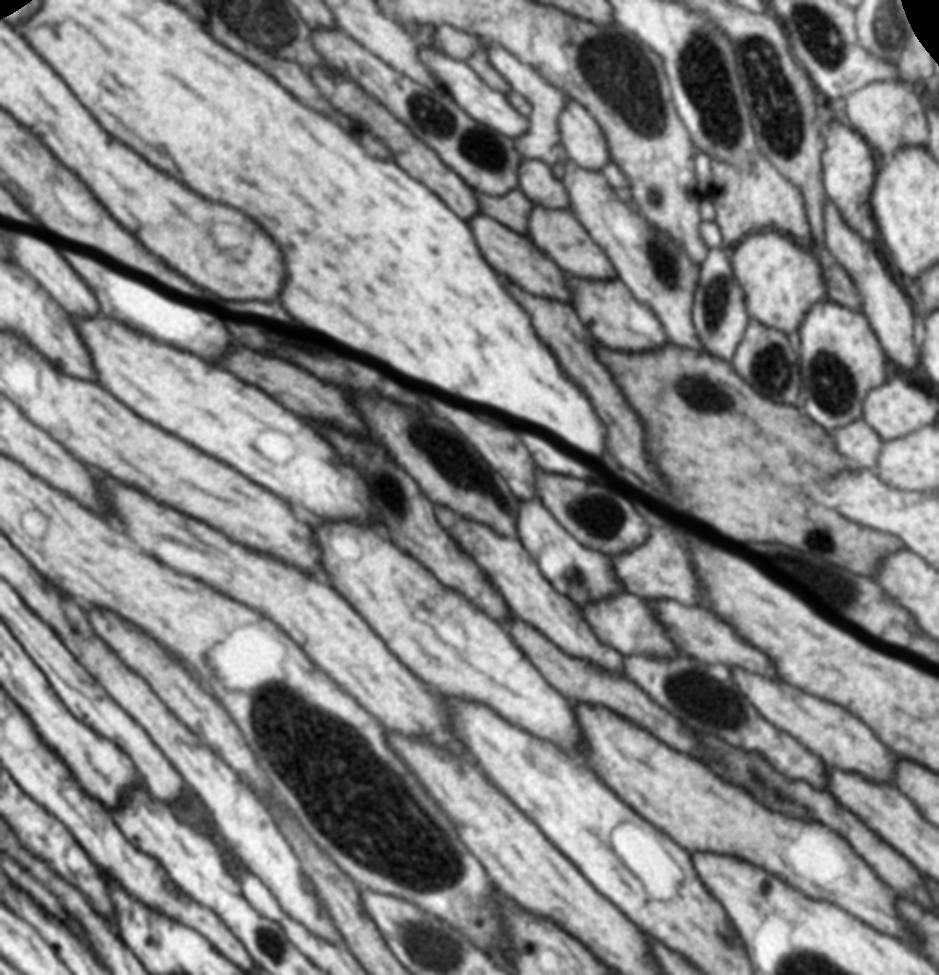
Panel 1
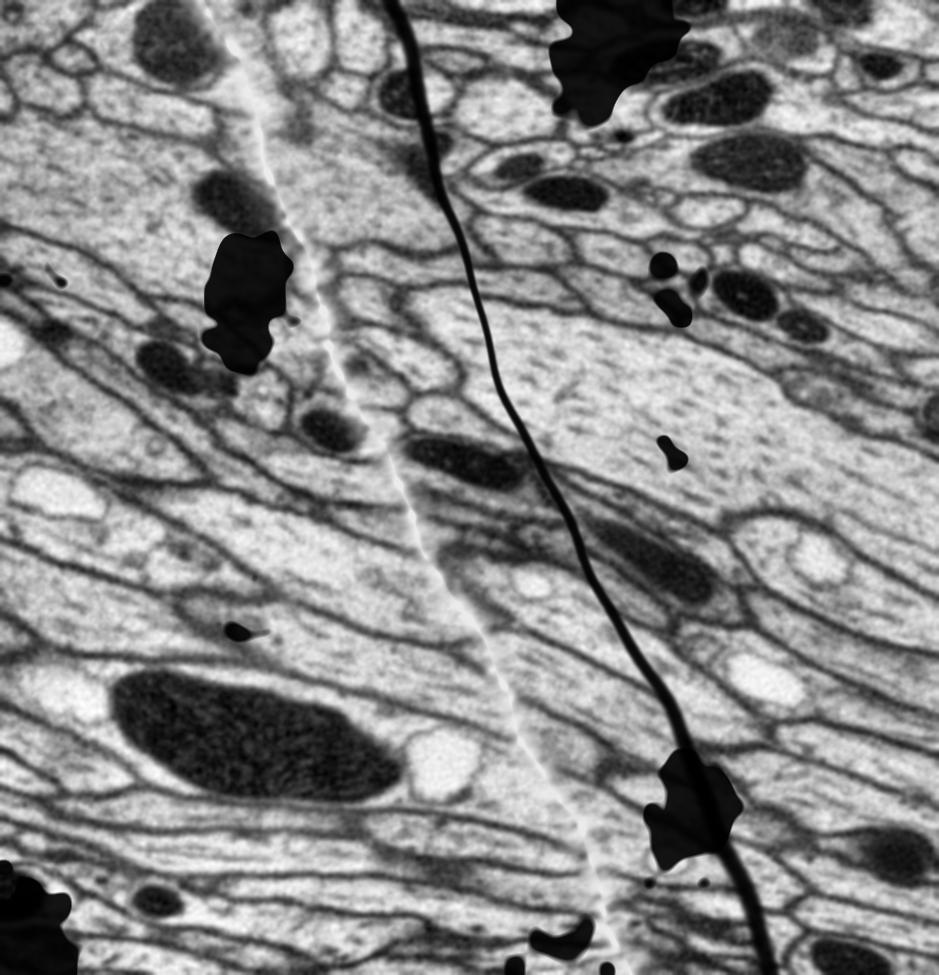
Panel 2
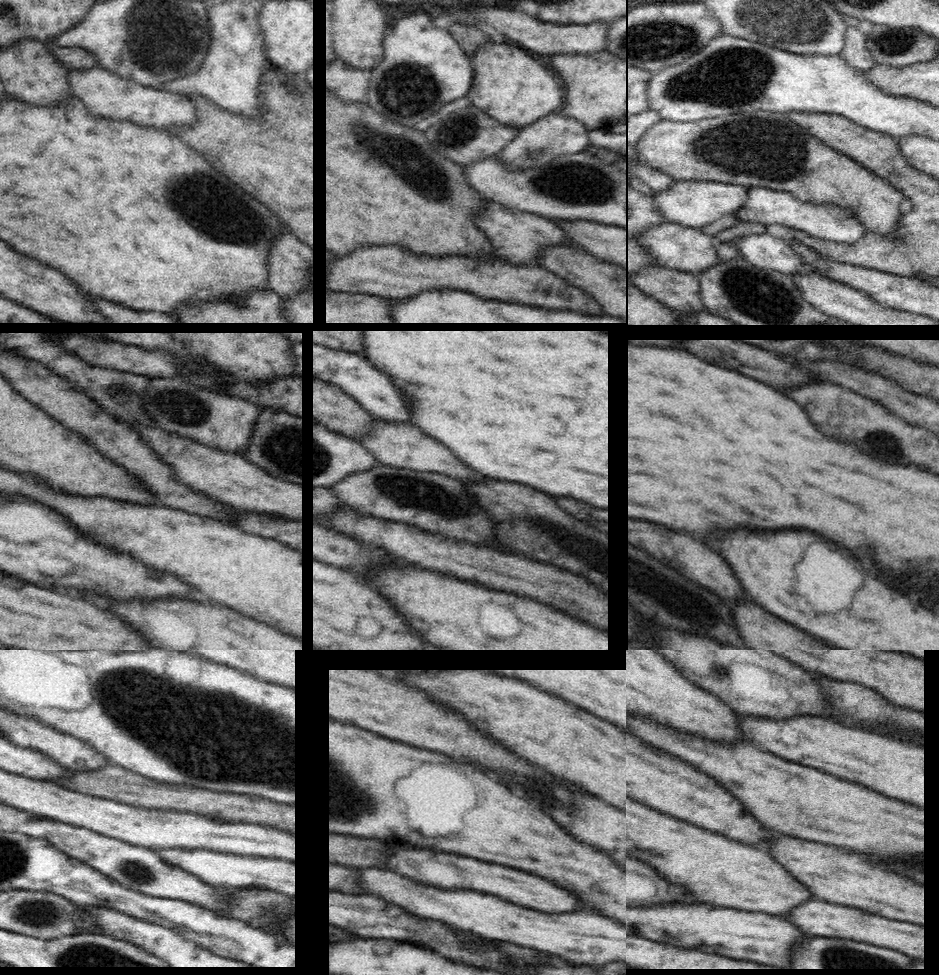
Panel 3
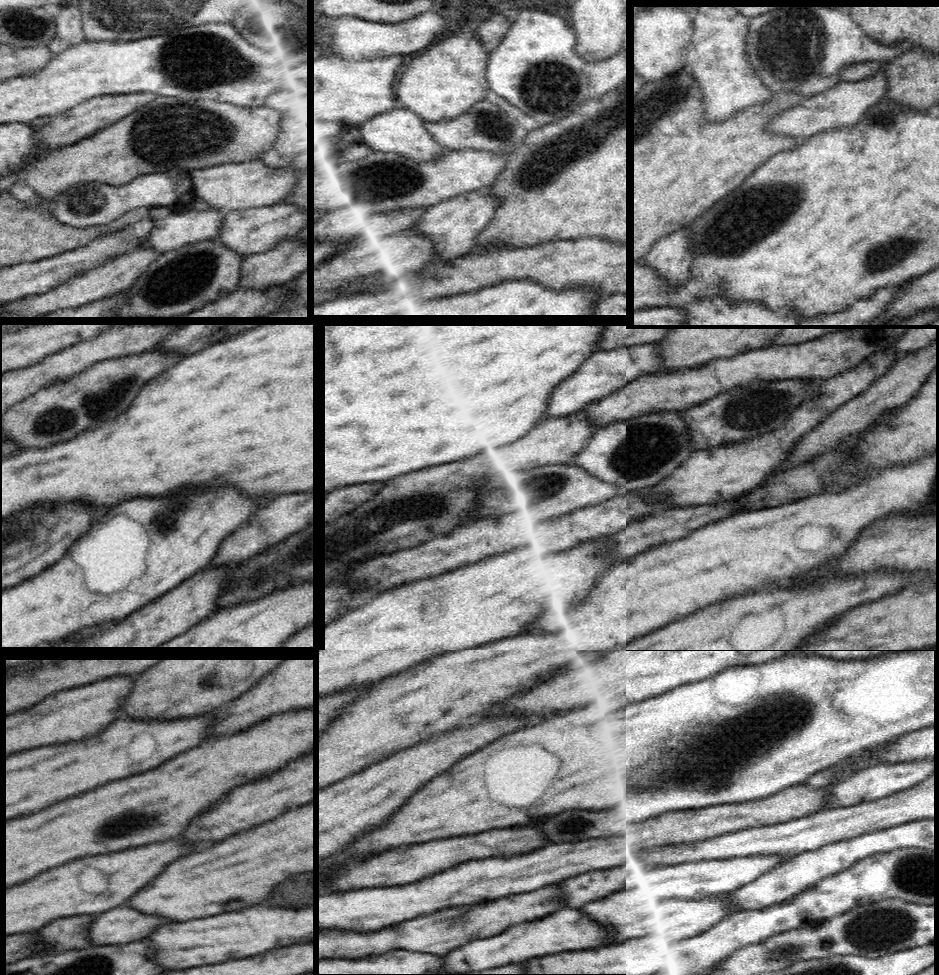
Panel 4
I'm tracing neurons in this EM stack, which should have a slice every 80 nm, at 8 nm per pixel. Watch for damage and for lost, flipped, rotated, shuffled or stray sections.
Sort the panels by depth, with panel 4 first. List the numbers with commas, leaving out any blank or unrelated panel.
4, 3, 2, 1

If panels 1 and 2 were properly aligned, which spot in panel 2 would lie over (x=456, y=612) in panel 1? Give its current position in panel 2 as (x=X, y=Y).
(x=388, y=560)

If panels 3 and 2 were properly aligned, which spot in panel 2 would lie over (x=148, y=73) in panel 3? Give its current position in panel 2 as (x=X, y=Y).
(x=157, y=75)

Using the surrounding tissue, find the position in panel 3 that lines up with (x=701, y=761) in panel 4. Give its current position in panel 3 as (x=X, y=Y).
(x=216, y=746)

